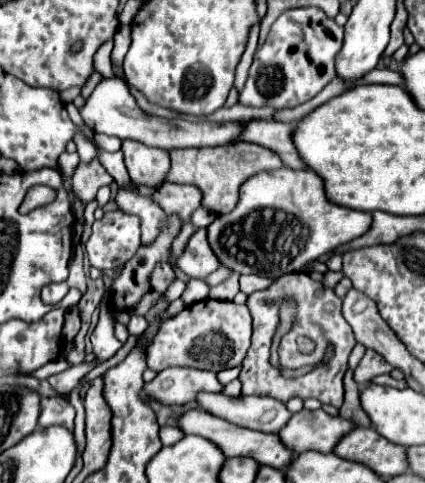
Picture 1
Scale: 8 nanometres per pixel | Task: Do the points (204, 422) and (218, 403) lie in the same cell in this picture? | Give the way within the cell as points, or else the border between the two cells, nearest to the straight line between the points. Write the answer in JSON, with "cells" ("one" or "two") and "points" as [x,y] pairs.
{"cells":"two","points":[[199,408],[212,415],[216,415],[216,417],[220,417],[220,419],[234,423],[238,427],[253,429],[262,433],[277,434]]}

